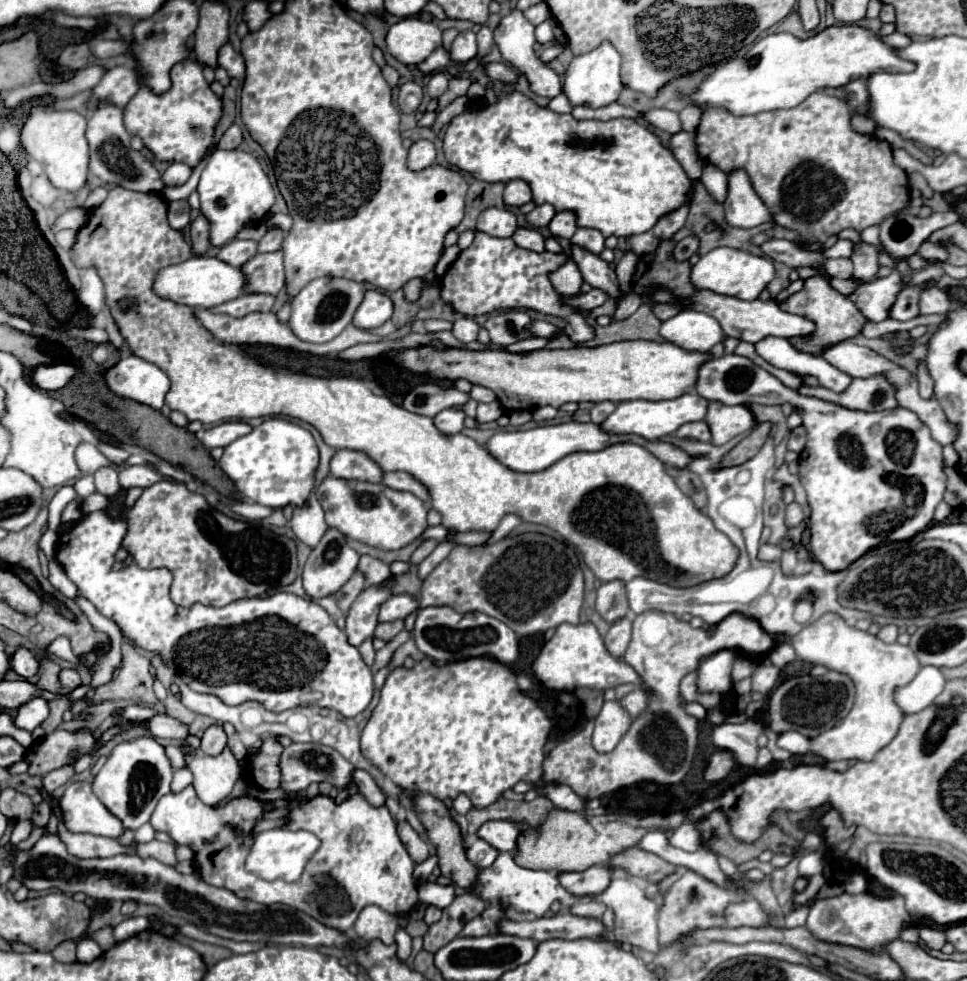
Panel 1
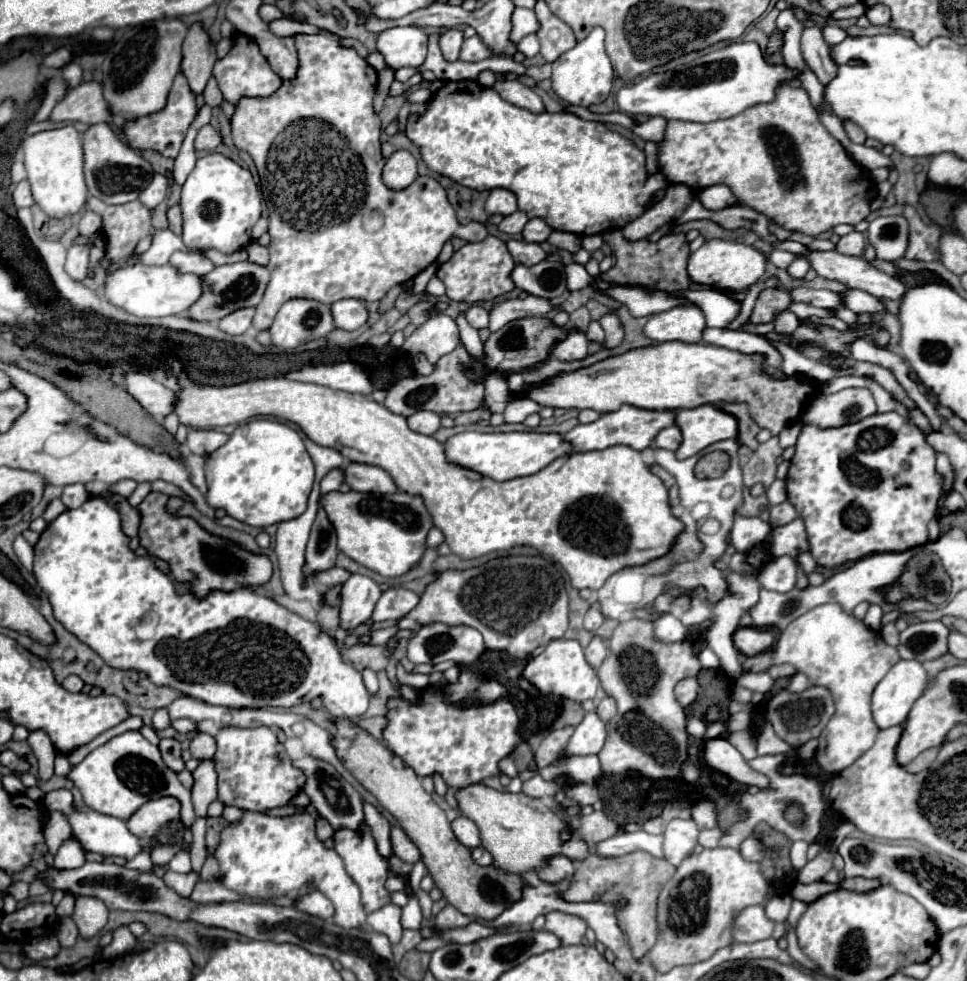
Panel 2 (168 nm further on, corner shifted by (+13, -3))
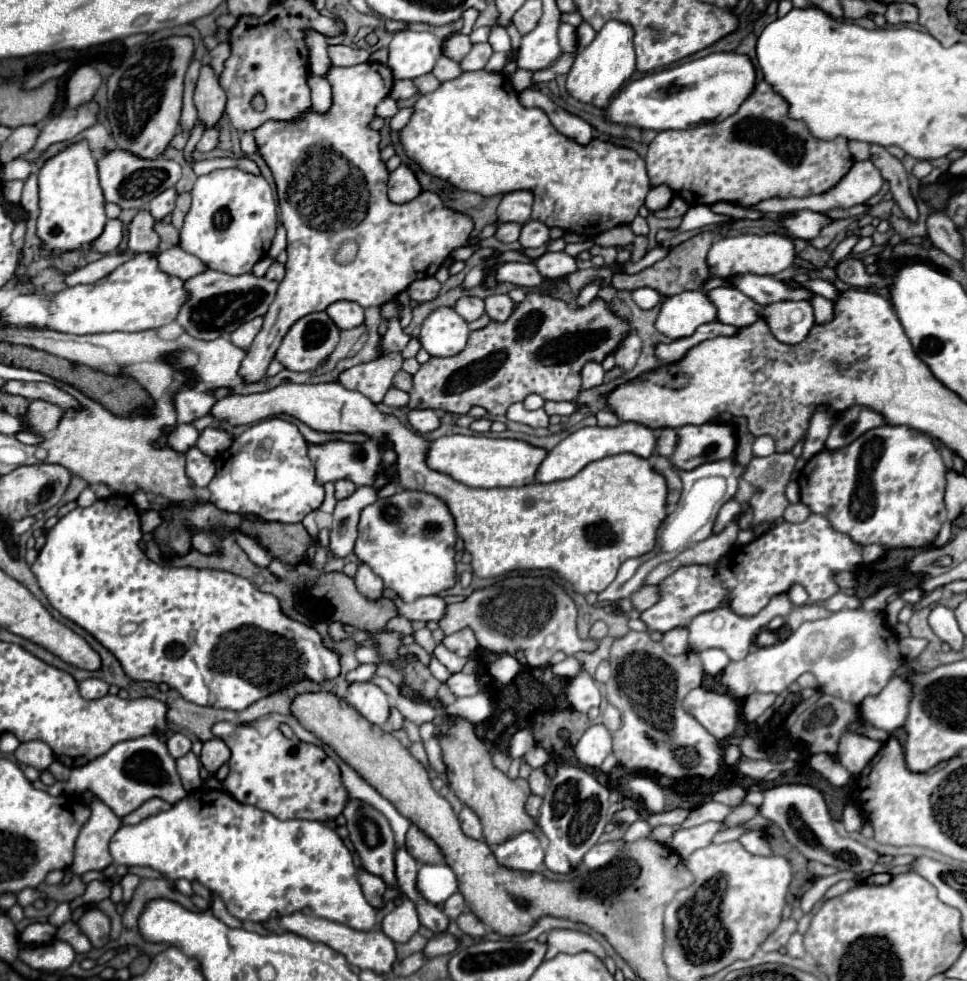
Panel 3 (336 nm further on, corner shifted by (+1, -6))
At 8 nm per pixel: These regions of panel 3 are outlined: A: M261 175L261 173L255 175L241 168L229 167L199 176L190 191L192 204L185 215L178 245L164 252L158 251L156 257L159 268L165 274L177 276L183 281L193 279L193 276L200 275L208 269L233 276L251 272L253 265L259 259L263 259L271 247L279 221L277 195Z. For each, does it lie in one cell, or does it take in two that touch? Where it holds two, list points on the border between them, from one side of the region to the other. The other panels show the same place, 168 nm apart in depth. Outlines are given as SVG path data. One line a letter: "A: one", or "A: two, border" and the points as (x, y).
A: two, border (178, 244), (186, 251), (196, 255), (208, 268)

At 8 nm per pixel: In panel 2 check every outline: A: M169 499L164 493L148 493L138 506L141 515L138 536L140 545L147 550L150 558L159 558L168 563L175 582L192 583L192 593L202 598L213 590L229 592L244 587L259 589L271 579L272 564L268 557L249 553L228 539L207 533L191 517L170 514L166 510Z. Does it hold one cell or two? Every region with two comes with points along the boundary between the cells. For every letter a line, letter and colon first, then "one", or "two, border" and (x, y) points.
A: one

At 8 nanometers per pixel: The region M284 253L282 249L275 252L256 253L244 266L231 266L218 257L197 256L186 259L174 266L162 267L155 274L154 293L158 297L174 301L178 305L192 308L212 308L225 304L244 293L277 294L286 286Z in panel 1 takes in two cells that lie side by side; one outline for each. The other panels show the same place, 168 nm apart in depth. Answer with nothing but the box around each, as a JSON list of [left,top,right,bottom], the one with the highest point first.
[[244,249,286,294],[153,256,246,308]]

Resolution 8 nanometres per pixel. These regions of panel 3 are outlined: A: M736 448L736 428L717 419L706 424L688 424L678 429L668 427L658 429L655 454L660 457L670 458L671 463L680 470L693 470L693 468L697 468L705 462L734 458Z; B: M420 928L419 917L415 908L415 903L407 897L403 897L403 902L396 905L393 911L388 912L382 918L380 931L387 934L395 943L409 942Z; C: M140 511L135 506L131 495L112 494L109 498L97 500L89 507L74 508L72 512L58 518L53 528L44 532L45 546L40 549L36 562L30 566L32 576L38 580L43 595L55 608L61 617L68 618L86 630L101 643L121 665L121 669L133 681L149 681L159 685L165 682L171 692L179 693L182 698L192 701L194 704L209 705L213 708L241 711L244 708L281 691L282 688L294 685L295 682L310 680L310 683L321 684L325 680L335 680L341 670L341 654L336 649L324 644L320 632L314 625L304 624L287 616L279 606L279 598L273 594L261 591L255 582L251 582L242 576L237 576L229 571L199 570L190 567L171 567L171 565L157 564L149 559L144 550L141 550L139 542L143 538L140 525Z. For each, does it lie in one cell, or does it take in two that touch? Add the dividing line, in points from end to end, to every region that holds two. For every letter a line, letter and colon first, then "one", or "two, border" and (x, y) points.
A: two, border (677, 429), (678, 439), (670, 458)
B: one
C: one

